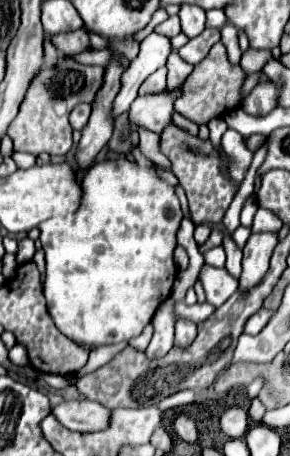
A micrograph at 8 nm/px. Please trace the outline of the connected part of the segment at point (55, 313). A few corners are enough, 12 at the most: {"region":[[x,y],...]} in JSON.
{"region":[[94,164],[38,226],[60,332],[128,342],[172,292],[170,184]]}

